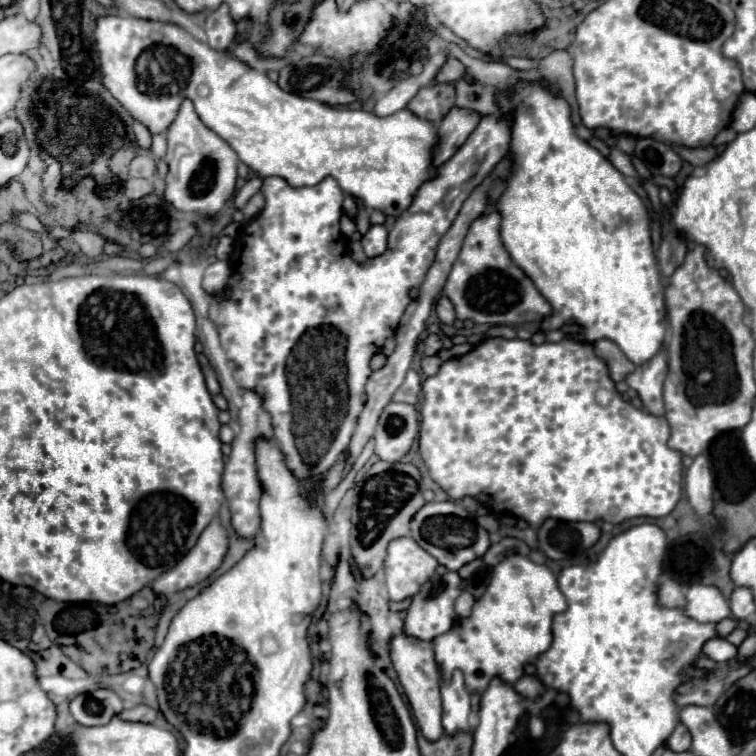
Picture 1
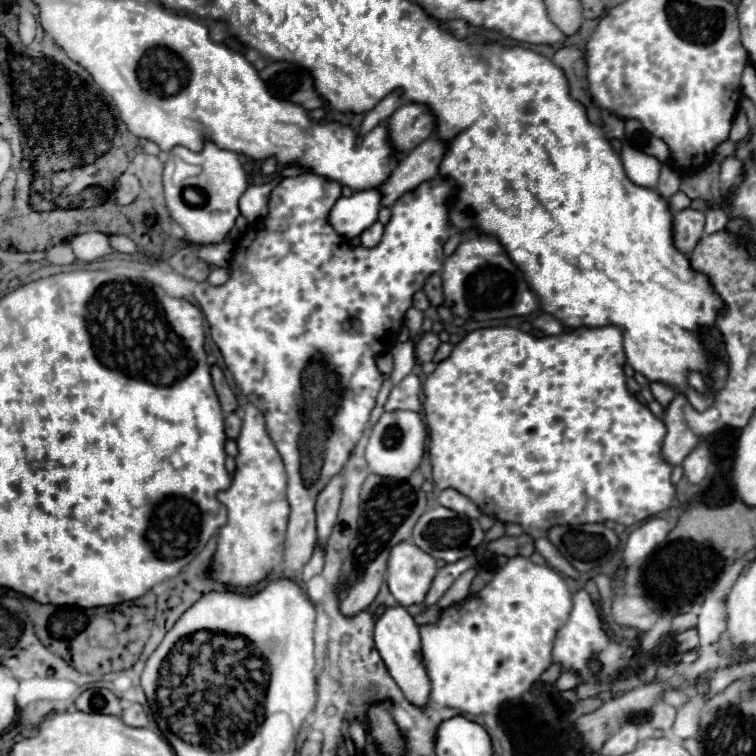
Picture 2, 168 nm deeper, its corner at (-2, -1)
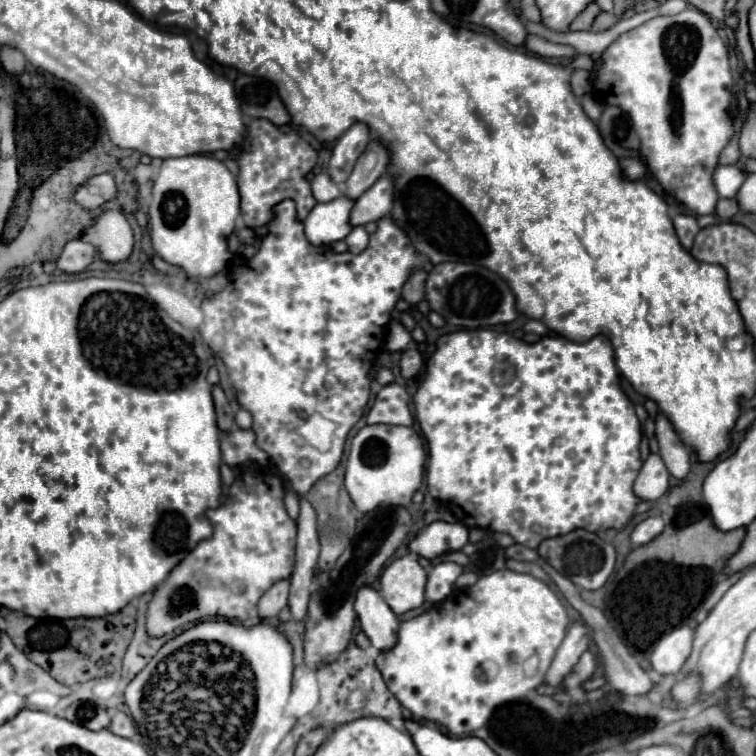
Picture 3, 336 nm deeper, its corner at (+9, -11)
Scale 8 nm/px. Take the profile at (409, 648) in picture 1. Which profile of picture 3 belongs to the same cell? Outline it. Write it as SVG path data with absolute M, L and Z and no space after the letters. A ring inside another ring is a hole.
M361 587L361 591L357 591L355 611L371 645L379 653L391 651L397 643L399 621L391 607L379 597L379 593L371 587Z

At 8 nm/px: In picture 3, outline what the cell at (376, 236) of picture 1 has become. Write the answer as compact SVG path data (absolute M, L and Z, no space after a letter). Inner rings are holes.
M353 227L353 231L347 235L345 243L349 245L349 251L361 253L361 251L365 251L365 247L369 243L369 235L367 235L367 231L363 227Z

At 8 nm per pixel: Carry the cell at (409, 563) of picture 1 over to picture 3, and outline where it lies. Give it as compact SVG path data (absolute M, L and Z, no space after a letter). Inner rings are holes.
M413 555L393 559L381 573L381 597L397 613L421 607L425 601L427 571Z

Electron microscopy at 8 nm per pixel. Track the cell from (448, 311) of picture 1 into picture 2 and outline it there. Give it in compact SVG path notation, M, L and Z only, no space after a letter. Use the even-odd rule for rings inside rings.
M432 273L430 277L428 277L428 281L424 283L424 293L428 295L428 299L430 299L430 303L434 305L434 307L438 307L438 305L442 305L442 281L440 281L440 273Z

